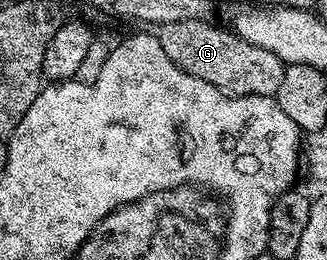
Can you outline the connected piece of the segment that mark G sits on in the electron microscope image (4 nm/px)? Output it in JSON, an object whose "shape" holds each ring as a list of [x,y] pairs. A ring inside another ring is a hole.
{"shape":[[[176,20],[176,24],[157,27],[156,37],[160,40],[160,48],[168,52],[168,60],[172,60],[172,64],[200,80],[208,80],[208,84],[220,88],[225,94],[233,94],[236,98],[275,97],[284,81],[286,63],[280,60],[280,56],[268,52],[268,48],[248,44],[233,29],[226,27],[225,30],[214,24],[210,20]]]}

